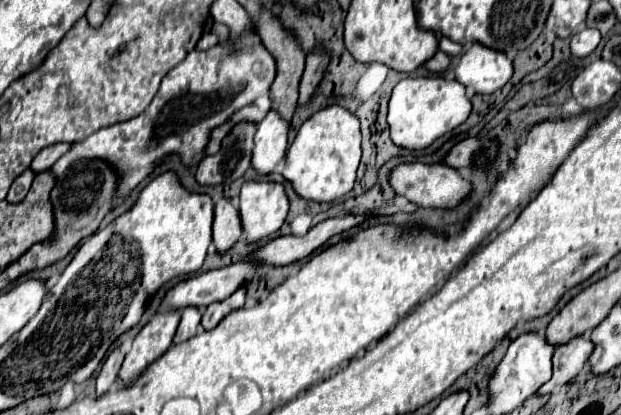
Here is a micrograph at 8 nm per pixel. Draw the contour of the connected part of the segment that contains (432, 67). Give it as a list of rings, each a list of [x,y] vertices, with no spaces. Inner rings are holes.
[[[438,50],[438,52],[436,52],[436,56],[434,56],[432,60],[428,60],[428,62],[426,62],[426,68],[428,68],[430,72],[434,72],[434,74],[444,72],[448,66],[450,66],[450,56],[448,56],[448,54],[444,54],[442,50]]]

